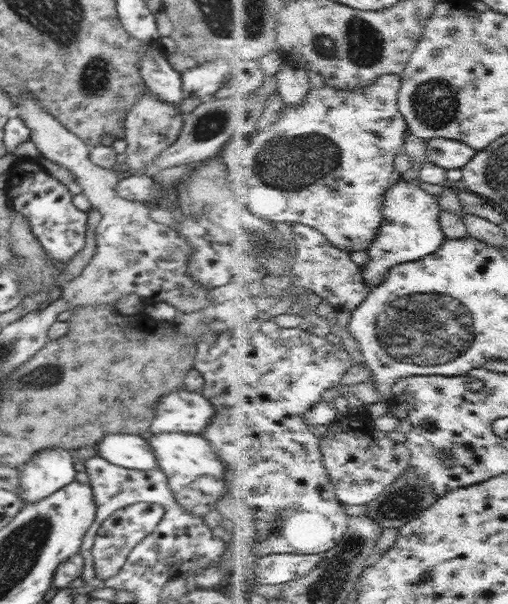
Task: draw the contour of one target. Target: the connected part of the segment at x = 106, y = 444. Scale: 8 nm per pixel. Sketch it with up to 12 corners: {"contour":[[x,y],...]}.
{"contour":[[108,432],[97,456],[138,471],[158,468],[143,436]]}

